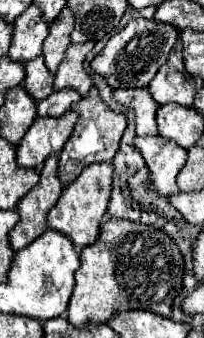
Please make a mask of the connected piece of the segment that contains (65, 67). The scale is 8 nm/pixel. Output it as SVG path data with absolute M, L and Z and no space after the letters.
M80 43L80 45L70 45L66 49L66 55L56 71L56 79L54 79L54 91L62 91L62 89L74 89L78 91L82 97L88 95L88 89L92 87L92 79L88 77L88 73L84 71L82 63L86 53L94 47L94 43Z

